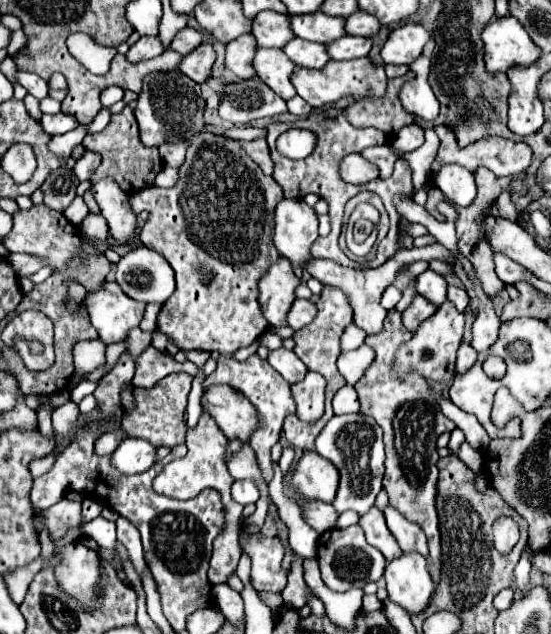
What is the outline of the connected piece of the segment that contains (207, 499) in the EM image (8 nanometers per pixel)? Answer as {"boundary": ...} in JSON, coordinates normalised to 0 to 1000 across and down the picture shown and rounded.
{"boundary":[[[165,664],[154,677],[140,677],[125,705],[103,718],[96,737],[74,752],[60,756],[56,793],[64,797],[67,806],[85,803],[114,787],[122,768],[125,774],[143,774],[162,781],[169,778],[172,784],[198,790],[198,800],[209,803],[216,812],[230,815],[256,841],[263,885],[292,935],[292,954],[299,973],[303,961],[332,961],[328,967],[343,970],[361,957],[376,957],[383,948],[383,929],[376,916],[383,856],[405,834],[405,797],[397,778],[390,771],[368,771],[361,784],[343,790],[321,790],[310,784],[285,781],[274,768],[274,759],[292,743],[292,733],[278,733],[270,743],[241,752],[216,752],[216,746],[201,740],[198,721],[176,721],[169,715],[172,692],[180,689],[176,677],[183,677],[176,664]]]}

